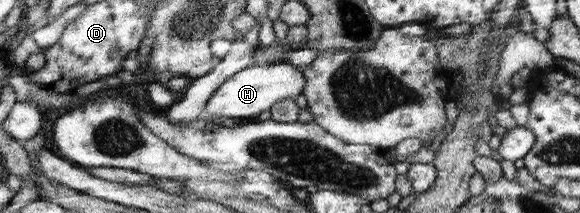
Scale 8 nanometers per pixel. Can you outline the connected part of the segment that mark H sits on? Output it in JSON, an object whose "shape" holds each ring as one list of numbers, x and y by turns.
{"shape":[[289,62,253,64,251,67,244,68,241,72,234,74,215,91,200,118,210,121,211,116,227,116,227,118,234,120,243,120,258,116,261,112,270,110,273,104,277,104,281,100,295,99,305,91,305,86,306,78,303,70]]}

